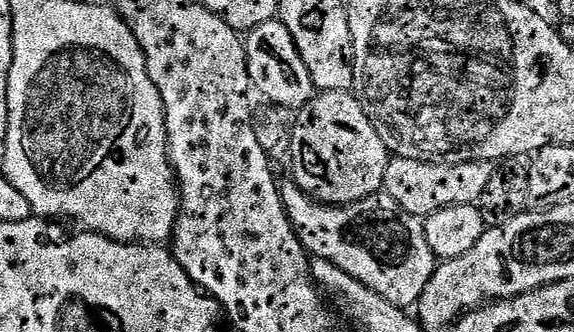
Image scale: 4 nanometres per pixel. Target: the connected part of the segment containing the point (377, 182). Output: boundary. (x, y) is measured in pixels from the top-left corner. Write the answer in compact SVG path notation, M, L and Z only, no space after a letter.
M349 90L317 92L295 114L292 176L302 192L323 205L352 205L379 194L392 158L363 102L353 95Z

